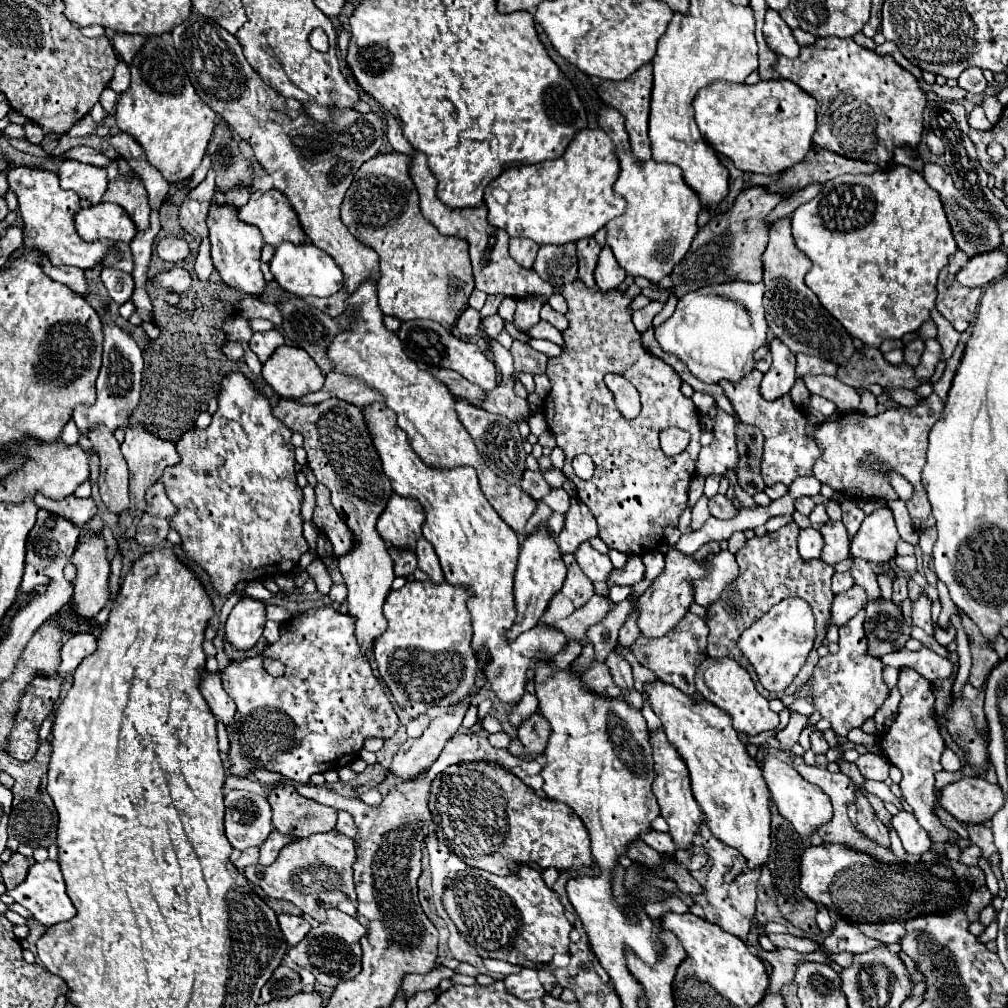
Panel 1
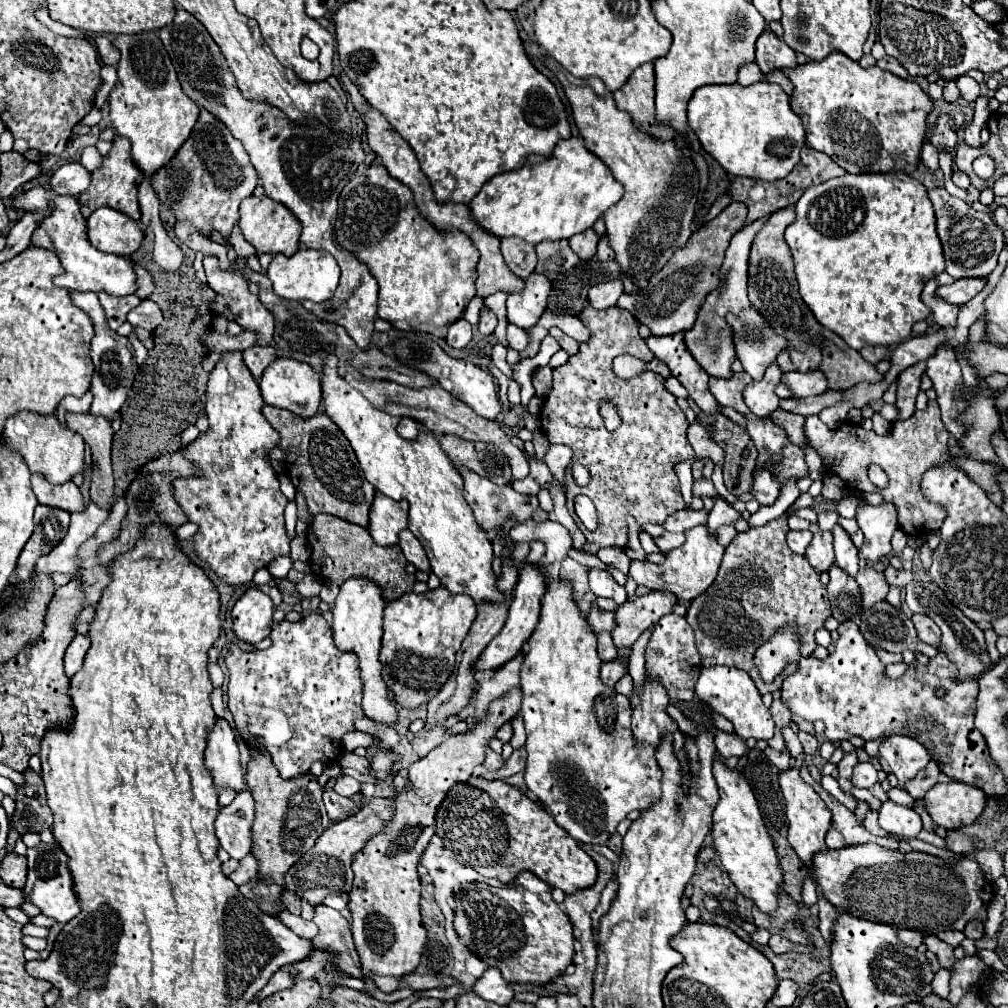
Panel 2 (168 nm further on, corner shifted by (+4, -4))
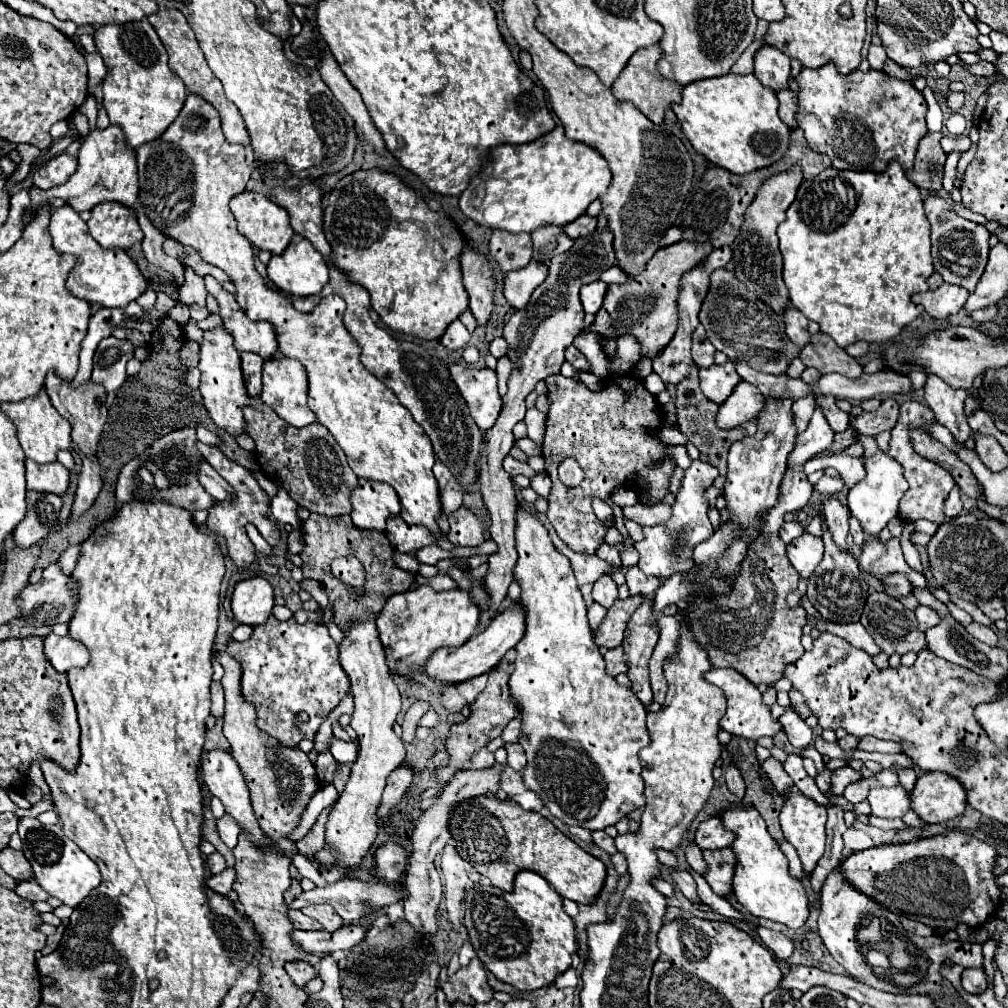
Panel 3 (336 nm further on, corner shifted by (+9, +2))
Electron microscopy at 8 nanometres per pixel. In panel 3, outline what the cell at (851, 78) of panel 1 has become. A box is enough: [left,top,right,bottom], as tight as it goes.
[796,64,926,172]

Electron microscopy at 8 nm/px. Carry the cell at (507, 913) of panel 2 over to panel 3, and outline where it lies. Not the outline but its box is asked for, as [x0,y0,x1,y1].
[464,870,576,992]

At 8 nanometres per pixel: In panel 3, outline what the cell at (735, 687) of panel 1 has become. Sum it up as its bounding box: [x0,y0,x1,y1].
[706,668,782,740]

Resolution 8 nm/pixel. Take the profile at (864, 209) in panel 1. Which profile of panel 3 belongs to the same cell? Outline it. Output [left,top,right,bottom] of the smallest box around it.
[778,162,934,348]

